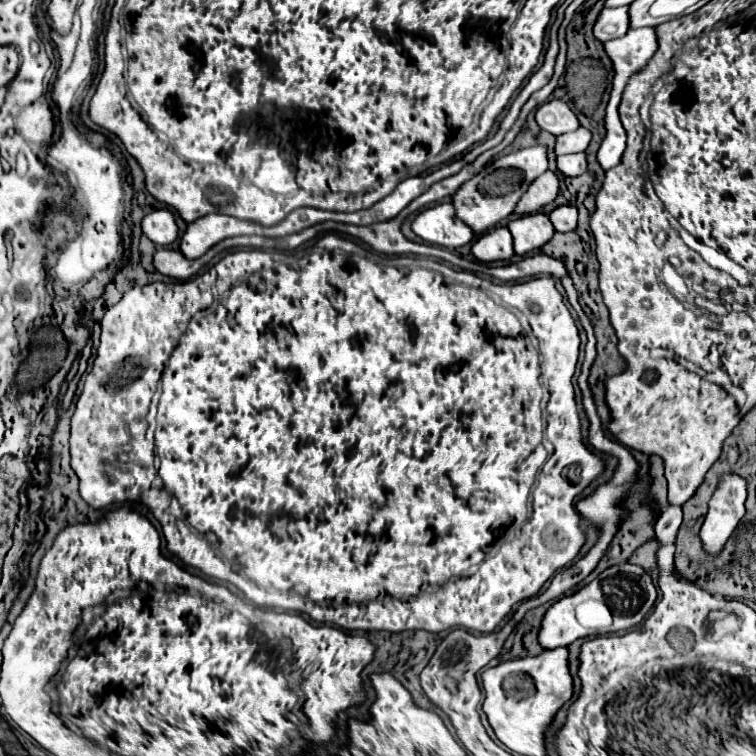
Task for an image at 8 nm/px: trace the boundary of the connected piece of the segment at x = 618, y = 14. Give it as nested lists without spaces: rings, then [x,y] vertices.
[[[627,6],[621,8],[603,8],[593,24],[593,38],[599,42],[607,42],[623,36],[629,30]]]

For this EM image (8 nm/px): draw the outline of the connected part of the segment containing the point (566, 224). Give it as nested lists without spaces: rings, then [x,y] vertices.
[[[557,206],[549,212],[549,220],[555,232],[571,232],[577,226],[577,208],[573,206]]]

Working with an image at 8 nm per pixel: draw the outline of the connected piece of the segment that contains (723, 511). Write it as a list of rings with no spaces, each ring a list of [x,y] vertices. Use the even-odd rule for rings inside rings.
[[[735,474],[723,476],[717,492],[709,502],[709,512],[699,532],[703,550],[707,554],[715,556],[721,552],[721,548],[725,548],[725,542],[735,532],[739,520],[745,514],[745,498],[745,480]]]

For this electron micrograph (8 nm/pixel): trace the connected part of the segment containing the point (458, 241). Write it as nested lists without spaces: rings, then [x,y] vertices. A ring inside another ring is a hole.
[[[449,202],[435,204],[423,210],[413,222],[411,230],[425,242],[437,244],[449,250],[461,248],[473,240],[473,230],[457,220],[455,210]]]

